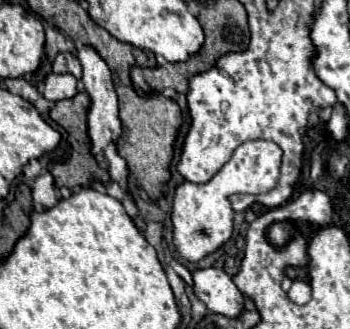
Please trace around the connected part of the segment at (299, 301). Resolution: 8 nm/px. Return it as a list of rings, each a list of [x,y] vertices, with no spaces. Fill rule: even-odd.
[[[294,281],[288,289],[288,299],[296,305],[304,305],[310,301],[310,285],[306,281]]]

